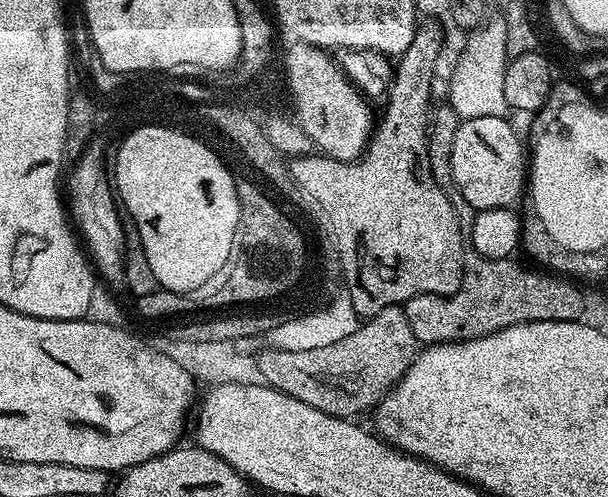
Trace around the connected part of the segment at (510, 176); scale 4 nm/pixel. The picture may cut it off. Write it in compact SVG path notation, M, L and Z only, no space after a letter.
M474 117L461 122L458 134L454 137L454 153L450 157L452 166L451 186L462 197L466 197L468 204L476 211L512 207L515 199L526 191L526 147L520 144L514 128L508 124L505 117Z

